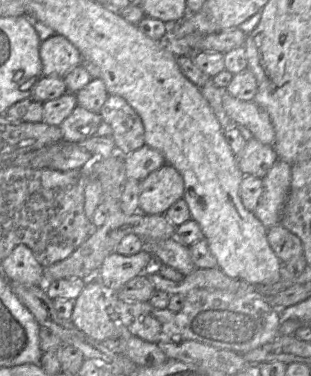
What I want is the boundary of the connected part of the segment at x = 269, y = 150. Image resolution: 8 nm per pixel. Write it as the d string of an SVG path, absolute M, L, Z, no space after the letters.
M256 138L249 139L241 156L236 156L239 168L244 175L263 178L278 156L273 145L265 145Z

